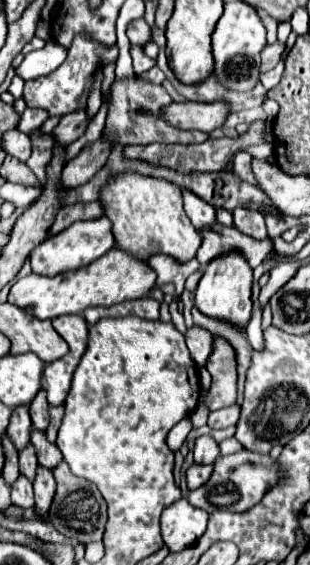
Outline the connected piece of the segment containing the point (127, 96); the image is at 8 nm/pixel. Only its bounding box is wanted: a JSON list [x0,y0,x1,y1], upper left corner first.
[102,75,208,145]

